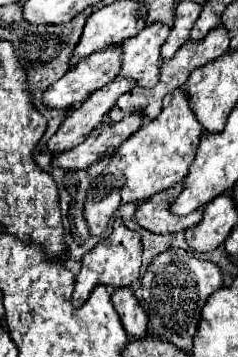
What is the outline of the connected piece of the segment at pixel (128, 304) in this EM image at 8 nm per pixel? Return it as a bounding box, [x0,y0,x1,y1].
[112,287,148,339]

